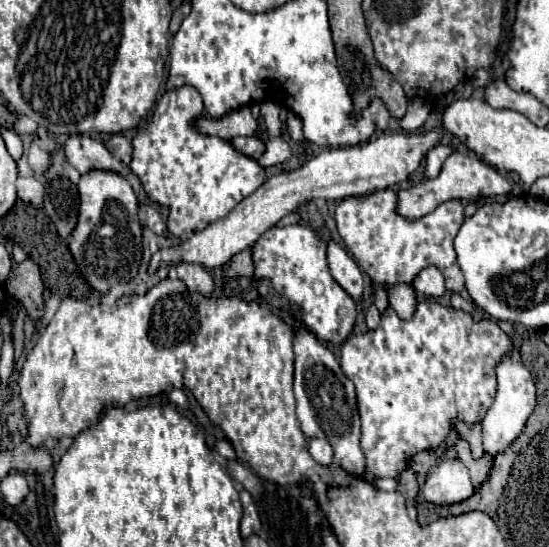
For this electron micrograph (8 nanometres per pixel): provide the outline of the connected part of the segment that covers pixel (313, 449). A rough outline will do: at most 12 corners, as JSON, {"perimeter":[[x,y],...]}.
{"perimeter":[[311,439],[309,453],[319,465],[329,465],[333,449],[327,439]]}

